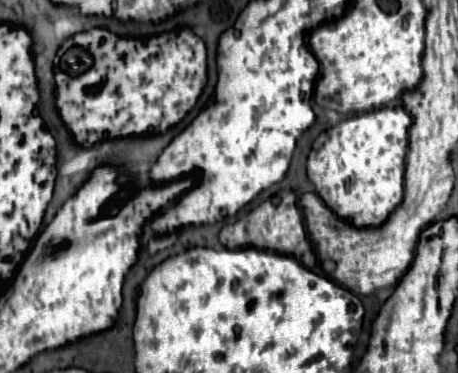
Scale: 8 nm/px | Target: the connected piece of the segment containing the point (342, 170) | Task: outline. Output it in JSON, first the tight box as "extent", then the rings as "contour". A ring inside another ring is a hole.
{"extent":[307,107,413,227],"contour":[[[383,107],[371,113],[353,115],[343,119],[333,129],[321,133],[313,149],[307,157],[307,175],[315,185],[317,195],[339,215],[355,227],[379,227],[387,215],[401,203],[403,199],[403,175],[405,175],[405,151],[409,143],[409,127],[413,119],[405,111],[405,107]]]}

